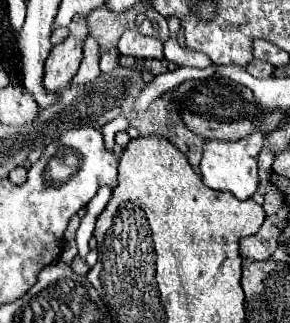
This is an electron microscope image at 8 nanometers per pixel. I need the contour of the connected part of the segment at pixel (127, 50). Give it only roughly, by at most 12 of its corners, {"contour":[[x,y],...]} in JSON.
{"contour":[[127,29],[119,39],[121,55],[163,59],[163,41]]}

